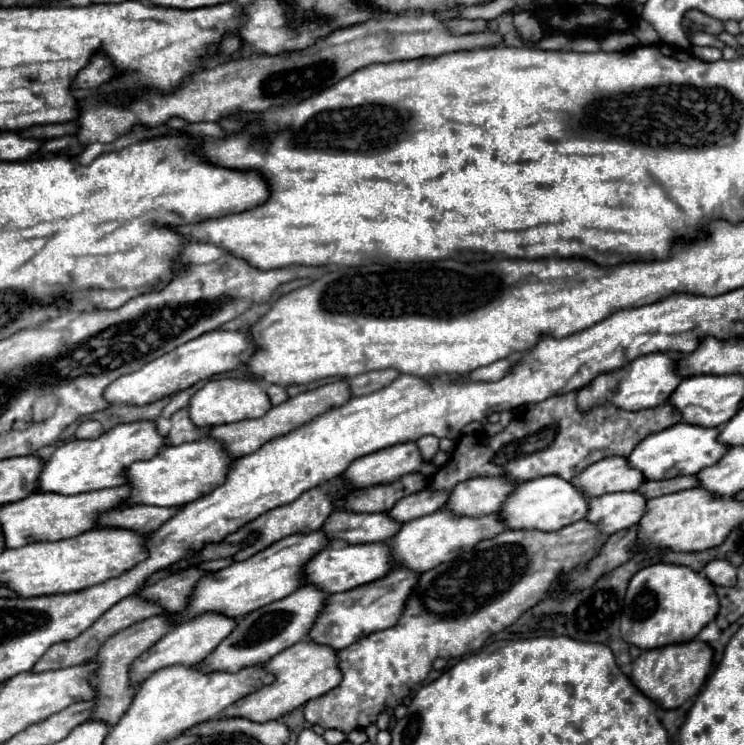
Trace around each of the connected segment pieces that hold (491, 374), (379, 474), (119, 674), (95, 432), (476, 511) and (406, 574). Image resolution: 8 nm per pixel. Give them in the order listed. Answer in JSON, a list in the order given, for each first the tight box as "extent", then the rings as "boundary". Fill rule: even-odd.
[{"extent":[466,359,512,381],"boundary":[[[502,359],[502,361],[496,361],[492,365],[478,367],[476,371],[468,373],[466,377],[474,379],[474,381],[498,381],[500,377],[504,377],[504,373],[510,369],[510,365],[512,365],[510,359]]]},{"extent":[342,441,437,489],"boundary":[[[408,441],[356,459],[342,477],[346,479],[348,485],[354,485],[354,489],[362,489],[370,485],[396,481],[398,477],[414,471],[420,471],[429,478],[437,470],[431,463],[423,460],[418,445],[414,441]]]},{"extent":[92,613,176,725],"boundary":[[[162,613],[162,615],[154,615],[150,619],[144,619],[140,623],[134,623],[132,627],[116,633],[114,637],[110,637],[102,649],[98,651],[98,655],[94,657],[98,663],[100,663],[100,669],[98,669],[98,675],[92,679],[94,687],[96,687],[96,699],[100,701],[98,707],[96,707],[96,713],[94,713],[94,719],[100,719],[100,721],[106,721],[110,725],[118,723],[122,719],[122,713],[126,713],[126,709],[130,709],[130,701],[134,701],[134,693],[138,693],[140,689],[140,683],[132,683],[130,681],[130,665],[142,655],[146,653],[150,647],[154,647],[176,623],[170,619],[168,613]]]},{"extent":[76,419,104,439],"boundary":[[[86,419],[86,421],[82,421],[82,423],[78,425],[78,429],[76,429],[76,439],[96,439],[96,437],[100,437],[102,433],[104,433],[104,429],[102,429],[102,425],[100,425],[98,421]]]},{"extent":[446,477,520,517],"boundary":[[[506,477],[468,479],[454,487],[446,507],[456,515],[470,517],[494,513],[502,509],[506,497],[510,497],[510,493],[514,493],[518,485],[520,485],[518,481],[506,481]]]},{"extent":[310,567,418,649],"boundary":[[[400,567],[378,581],[330,595],[324,611],[320,613],[316,625],[310,631],[310,639],[314,639],[316,643],[330,645],[334,649],[344,649],[374,631],[390,629],[390,625],[394,625],[394,621],[402,617],[402,605],[406,605],[406,597],[410,597],[414,581],[418,581],[418,573],[410,573],[410,569]]]}]

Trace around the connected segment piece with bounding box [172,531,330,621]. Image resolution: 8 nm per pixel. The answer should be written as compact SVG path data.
M314 531L314 533L296 533L290 537L284 537L282 541L276 541L274 545L258 551L254 557L232 563L226 569L220 569L216 573L210 573L202 577L194 589L194 597L184 613L172 615L176 621L184 621L190 617L196 617L206 611L218 611L228 617L242 617L254 609L260 609L272 601L284 599L302 585L306 585L306 573L304 567L312 561L316 553L326 549L330 545L326 533Z

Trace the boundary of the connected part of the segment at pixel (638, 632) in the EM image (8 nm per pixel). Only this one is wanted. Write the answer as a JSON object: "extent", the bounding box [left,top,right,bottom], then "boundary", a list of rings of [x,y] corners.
{"extent":[620,565,720,649],"boundary":[[[648,565],[630,579],[620,619],[620,635],[626,643],[640,649],[692,641],[702,627],[718,615],[718,609],[720,603],[714,585],[702,573],[684,565]]]}

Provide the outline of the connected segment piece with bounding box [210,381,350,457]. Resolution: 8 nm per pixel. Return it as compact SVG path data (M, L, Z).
M334 381L334 383L328 383L328 385L316 387L312 391L300 393L300 395L272 407L264 417L226 423L226 425L216 425L216 427L212 427L210 437L216 437L218 441L222 441L228 447L228 451L232 453L232 457L244 457L244 455L250 455L250 453L258 451L264 443L272 441L276 437L284 437L284 435L300 429L302 425L314 421L316 417L324 415L326 411L342 407L346 401L350 401L350 385L348 385L348 381Z

